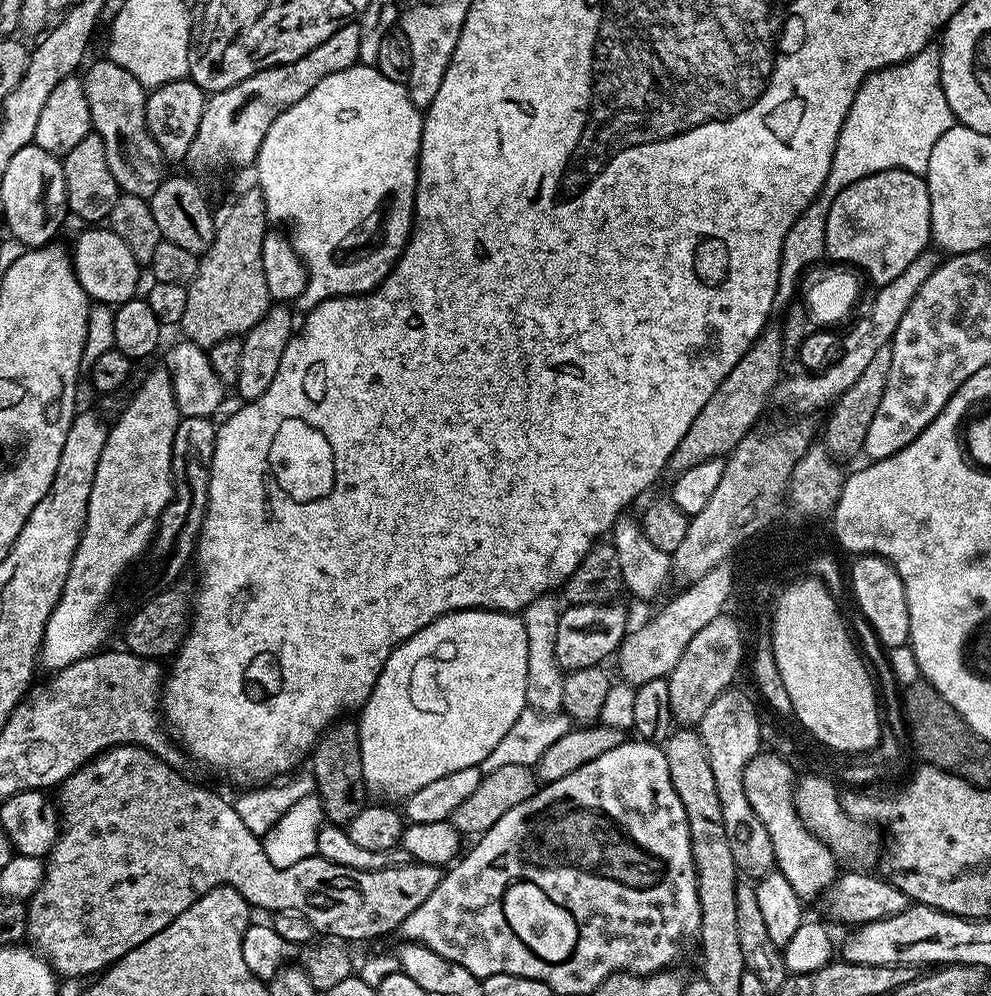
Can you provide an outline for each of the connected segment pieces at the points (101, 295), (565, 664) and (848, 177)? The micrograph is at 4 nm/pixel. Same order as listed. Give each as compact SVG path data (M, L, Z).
M88 226L84 233L70 244L72 265L82 290L86 290L89 301L109 306L119 306L137 295L142 266L130 254L126 242L118 238L107 226Z
M597 602L594 604L573 604L565 607L560 613L558 622L558 642L556 643L556 657L561 668L573 672L579 668L595 668L605 663L604 659L611 657L619 649L624 637L630 631L628 612L620 602Z
M926 47L901 64L877 68L866 77L846 114L846 122L840 131L834 158L830 162L830 174L823 190L786 234L774 305L787 306L793 303L805 272L819 261L816 260L819 256L825 255L826 218L834 198L838 198L846 186L882 170L901 168L927 173L934 142L938 142L938 138L942 138L942 134L946 134L953 123L950 102L946 102L940 81L939 47Z

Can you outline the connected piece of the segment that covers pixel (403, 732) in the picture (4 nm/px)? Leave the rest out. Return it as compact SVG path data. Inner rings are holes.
M466 608L463 612L447 612L430 626L418 630L406 642L402 642L386 658L386 666L382 666L382 674L378 674L378 682L374 682L374 690L370 698L358 712L360 729L360 749L362 750L362 774L365 785L373 793L381 792L384 796L393 796L397 802L403 801L410 794L422 790L429 782L438 778L446 778L446 774L454 774L454 770L466 770L480 766L483 760L498 742L510 731L510 726L518 721L518 716L526 708L526 626L523 615L514 612L495 612L493 608Z

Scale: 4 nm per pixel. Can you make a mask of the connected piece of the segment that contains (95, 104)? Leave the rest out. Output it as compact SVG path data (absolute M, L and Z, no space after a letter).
M101 58L101 60L94 61L92 65L90 64L87 65L88 73L83 73L82 76L84 93L86 102L90 102L92 127L106 146L106 162L110 162L110 174L114 174L114 182L120 188L121 193L145 198L152 196L154 190L158 190L158 186L164 181L166 161L162 150L158 150L158 142L154 142L154 138L148 132L146 89L140 85L138 78L134 78L134 74L122 70L122 66L118 66L113 60Z

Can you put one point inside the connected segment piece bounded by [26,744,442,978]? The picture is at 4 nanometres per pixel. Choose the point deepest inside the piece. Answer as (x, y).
(139, 844)

